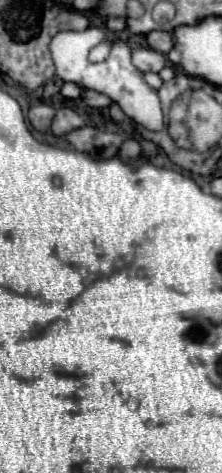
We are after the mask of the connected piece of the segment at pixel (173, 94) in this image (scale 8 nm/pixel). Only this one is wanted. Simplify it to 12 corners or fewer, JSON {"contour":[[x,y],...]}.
{"contour":[[186,75],[166,81],[158,89],[164,113],[186,91]]}

